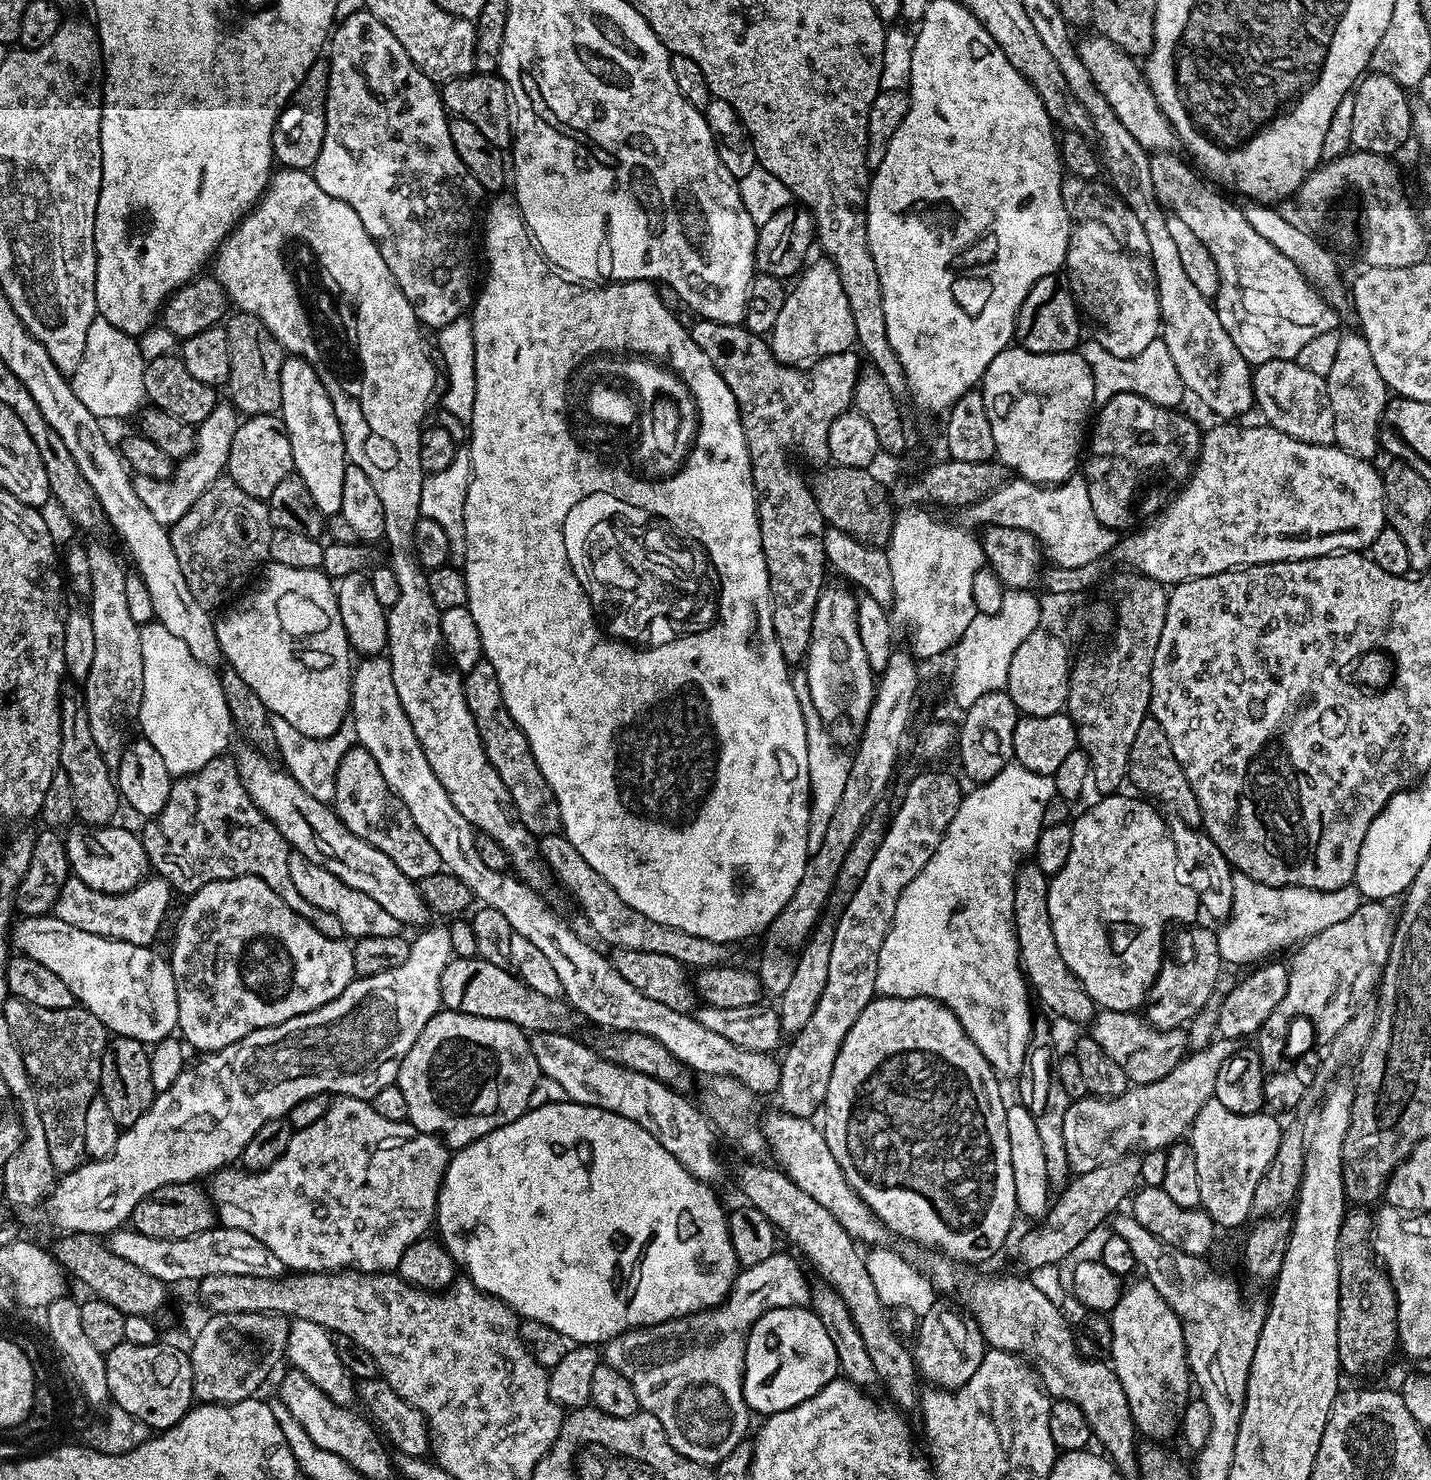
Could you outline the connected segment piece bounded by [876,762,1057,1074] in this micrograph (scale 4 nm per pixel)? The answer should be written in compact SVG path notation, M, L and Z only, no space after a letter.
M1015 762L1007 764L991 784L979 785L972 791L976 792L969 791L962 800L959 815L950 822L925 868L902 890L889 932L878 951L876 982L882 996L929 996L946 1005L958 1022L962 1022L962 1030L970 1034L970 1042L982 1050L986 1062L998 1074L1023 1073L1034 1015L1012 925L1014 878L1021 861L1027 857L1024 855L1027 852L1029 855L1038 842L1044 823L1044 804L1057 793L1053 777L1033 776L1030 770Z

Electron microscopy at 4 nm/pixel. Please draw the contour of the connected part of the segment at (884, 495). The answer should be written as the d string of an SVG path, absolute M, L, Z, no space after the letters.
M824 466L819 469L810 483L814 502L818 502L818 510L822 510L822 518L828 528L837 528L850 534L864 544L873 544L876 548L884 548L892 536L894 505L889 489L867 468L842 468Z

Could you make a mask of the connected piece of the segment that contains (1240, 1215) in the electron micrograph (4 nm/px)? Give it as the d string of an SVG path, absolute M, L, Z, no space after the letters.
M1214 1098L1208 1100L1206 1106L1202 1106L1202 1110L1198 1110L1190 1129L1190 1143L1198 1165L1200 1208L1212 1219L1217 1229L1236 1228L1239 1224L1249 1223L1254 1202L1254 1186L1262 1182L1262 1174L1266 1174L1266 1166L1270 1166L1274 1154L1278 1151L1282 1124L1275 1119L1279 1120L1275 1115L1264 1110L1254 1114L1234 1114L1234 1110L1226 1110L1226 1106L1222 1106L1222 1102Z

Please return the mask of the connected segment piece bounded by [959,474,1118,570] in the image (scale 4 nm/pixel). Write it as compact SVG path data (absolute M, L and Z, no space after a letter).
M1073 474L1064 483L1051 486L1019 478L1009 479L1008 483L995 488L976 504L969 504L959 515L964 524L997 524L1032 533L1040 548L1046 550L1047 559L1052 559L1060 570L1086 566L1086 562L1105 559L1118 539L1113 529L1098 522L1090 506L1088 484L1080 474Z

